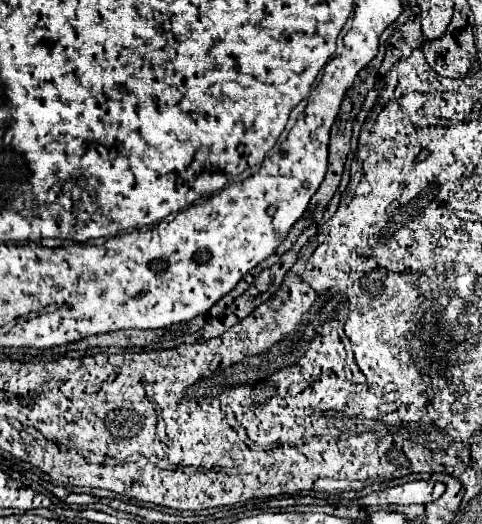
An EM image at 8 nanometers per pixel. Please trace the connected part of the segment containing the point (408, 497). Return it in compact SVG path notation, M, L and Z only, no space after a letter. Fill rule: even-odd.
M418 480L418 482L386 488L376 496L380 506L410 506L410 504L430 504L438 500L442 494L444 494L444 484Z

